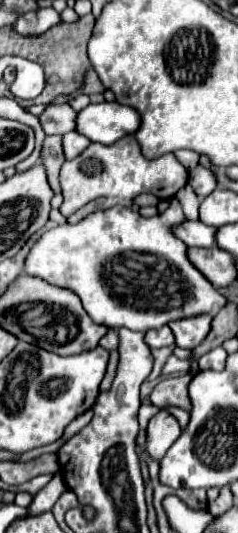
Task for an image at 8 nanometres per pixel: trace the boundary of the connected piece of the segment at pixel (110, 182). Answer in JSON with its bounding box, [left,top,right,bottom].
[59,136,189,216]

